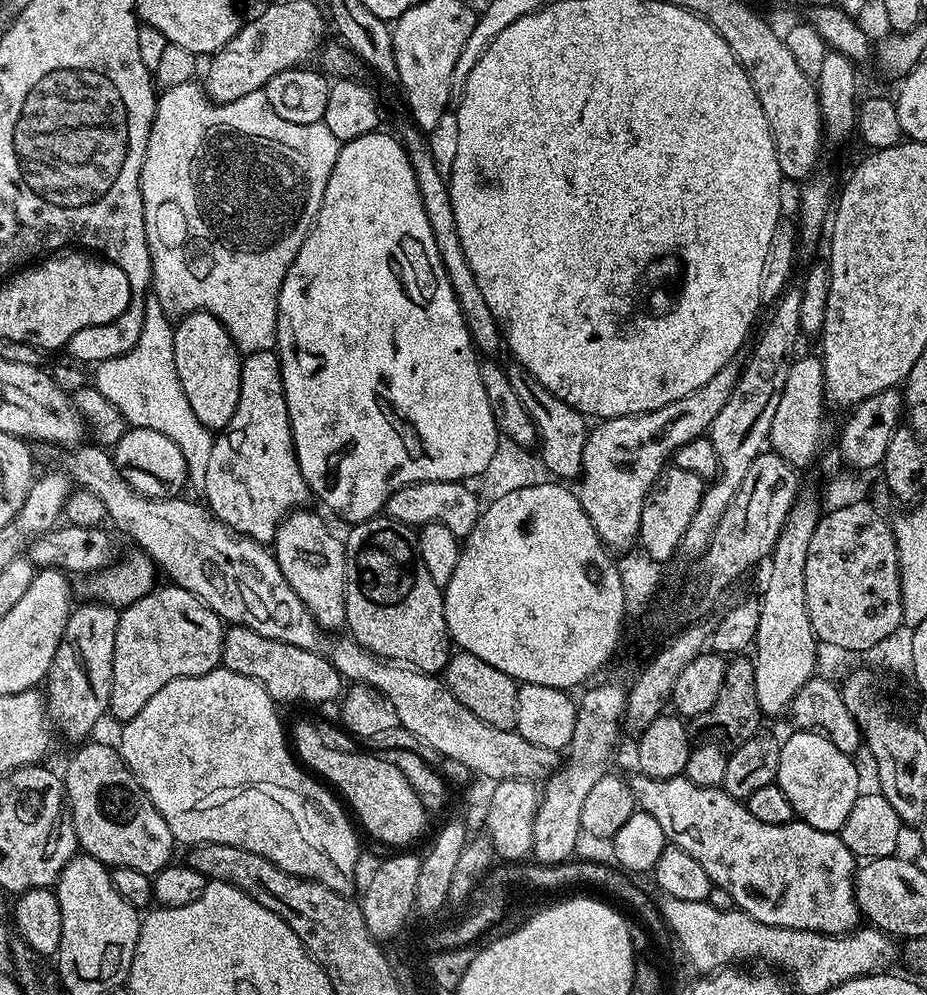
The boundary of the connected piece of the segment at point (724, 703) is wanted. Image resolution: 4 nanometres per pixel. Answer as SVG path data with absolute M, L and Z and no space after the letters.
M732 658L727 661L724 685L714 706L710 706L706 714L698 714L687 721L689 737L731 750L742 746L742 742L750 742L750 738L754 738L761 731L762 713L758 706L758 690L754 686L754 666L751 659L740 659L744 658Z

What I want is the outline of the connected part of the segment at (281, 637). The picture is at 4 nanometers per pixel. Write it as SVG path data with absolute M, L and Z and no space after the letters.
M89 442L88 445L76 446L71 450L64 450L60 456L59 467L72 477L73 481L83 491L92 492L98 498L102 498L102 506L106 506L106 517L116 523L120 532L128 532L135 547L139 551L147 553L153 563L166 575L177 588L185 588L190 594L194 594L212 612L217 612L221 620L232 626L249 628L254 634L262 634L262 638L274 638L278 642L286 642L294 646L302 646L313 650L319 649L322 629L316 623L316 619L306 610L302 598L294 594L294 586L286 582L286 574L278 566L275 555L265 545L257 540L251 540L248 536L241 536L226 527L217 520L203 503L195 504L185 498L173 498L171 500L155 500L149 496L143 496L136 492L122 478L122 474L116 468L113 453L107 447L97 446Z

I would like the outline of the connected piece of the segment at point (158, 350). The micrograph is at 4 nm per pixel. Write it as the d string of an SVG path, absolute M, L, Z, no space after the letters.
M155 294L149 295L143 304L144 321L140 324L136 345L118 358L99 361L95 365L94 386L106 394L106 398L110 398L118 410L122 410L131 427L166 434L166 438L170 438L170 442L182 450L182 458L186 458L188 484L200 490L206 482L210 453L214 451L214 432L194 418L190 402L186 402L186 394L174 366L173 321L164 313Z

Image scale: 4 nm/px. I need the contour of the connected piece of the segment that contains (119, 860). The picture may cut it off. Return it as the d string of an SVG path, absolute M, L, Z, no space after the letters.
M84 742L72 756L68 769L62 772L64 781L64 795L69 810L72 812L72 821L76 831L76 843L87 855L102 861L112 868L133 868L147 876L156 873L173 863L172 847L178 842L170 834L170 826L166 826L166 818L158 814L154 802L142 790L142 786L132 777L132 772L120 756L115 747L108 744L92 744Z

